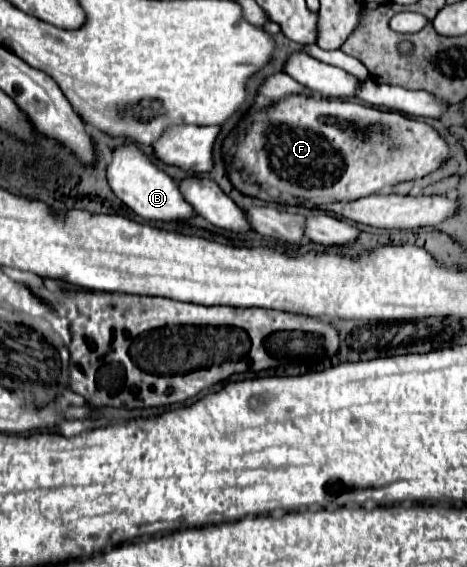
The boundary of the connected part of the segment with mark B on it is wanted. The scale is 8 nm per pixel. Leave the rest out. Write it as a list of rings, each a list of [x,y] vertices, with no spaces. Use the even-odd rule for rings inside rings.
[[[126,142],[122,146],[116,146],[110,154],[110,162],[106,164],[106,178],[112,188],[112,192],[138,216],[144,220],[184,220],[194,216],[192,206],[184,202],[184,196],[180,194],[174,180],[154,164],[154,160],[140,150],[136,144]]]

